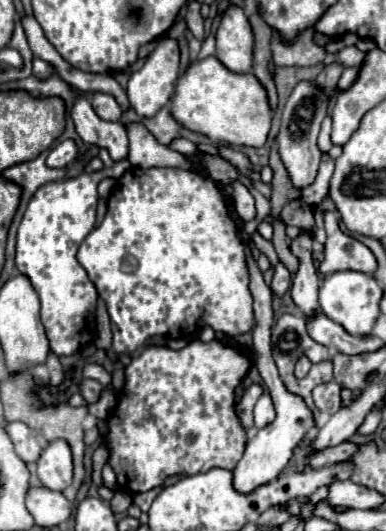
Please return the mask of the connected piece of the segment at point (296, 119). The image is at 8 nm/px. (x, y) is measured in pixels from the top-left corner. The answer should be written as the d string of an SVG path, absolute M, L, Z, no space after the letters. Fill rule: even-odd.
M299 83L283 109L277 143L279 143L281 161L289 173L289 181L293 183L295 189L309 187L317 177L319 159L321 159L321 149L317 145L317 133L319 133L319 125L321 125L323 117L327 115L327 105L329 105L329 97L323 95L315 85Z

